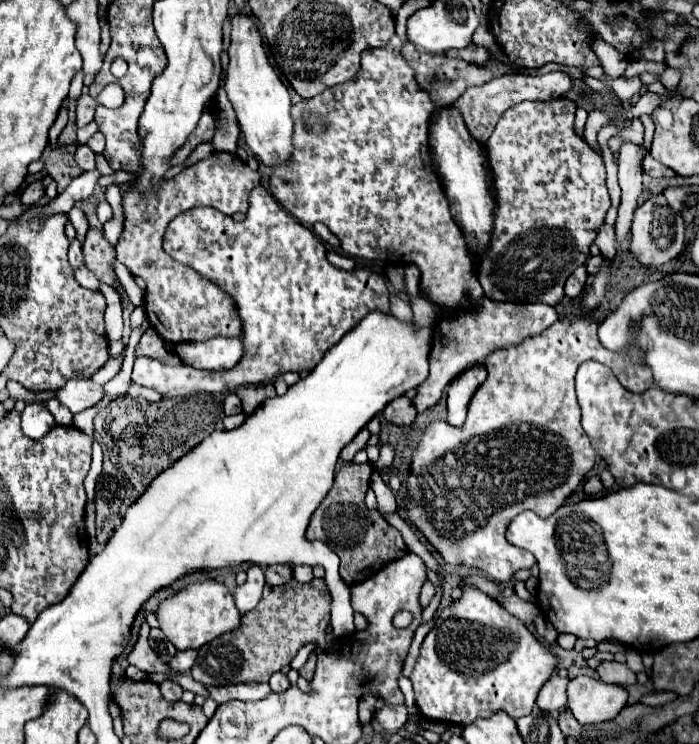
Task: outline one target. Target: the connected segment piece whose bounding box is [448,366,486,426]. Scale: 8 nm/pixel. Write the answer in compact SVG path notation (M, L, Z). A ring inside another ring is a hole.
M474 366L462 372L456 380L452 380L452 384L448 386L448 422L452 426L464 424L468 402L484 380L486 380L484 366Z

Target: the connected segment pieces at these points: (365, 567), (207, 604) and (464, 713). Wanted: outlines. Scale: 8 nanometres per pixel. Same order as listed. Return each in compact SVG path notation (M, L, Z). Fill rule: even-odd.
M344 464L336 474L334 486L312 514L306 538L326 542L340 556L340 576L352 586L374 576L384 564L402 558L408 548L402 540L402 534L392 528L382 514L368 510L364 504L364 494L368 490L368 478L372 474L372 464Z
M202 580L192 582L184 590L176 592L174 596L160 602L156 610L156 618L160 622L160 630L164 636L178 648L200 648L220 634L228 630L236 630L240 626L240 612L234 606L234 598L228 592L228 588L216 580Z
M464 588L460 600L438 612L434 628L420 646L420 656L412 672L416 706L424 720L428 718L450 726L468 726L476 718L492 716L498 710L504 710L510 718L518 720L532 712L536 696L542 684L556 670L556 664L556 656L550 654L518 618L506 612L504 606L476 588Z

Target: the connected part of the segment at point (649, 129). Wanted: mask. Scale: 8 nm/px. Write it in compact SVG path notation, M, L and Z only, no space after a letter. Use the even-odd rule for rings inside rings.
M647 114L640 116L640 120L644 126L643 146L650 151L655 131L654 123L651 116Z

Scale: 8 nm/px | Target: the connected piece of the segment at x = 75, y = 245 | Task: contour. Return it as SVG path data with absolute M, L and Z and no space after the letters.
M76 238L70 242L68 256L70 256L70 264L72 264L74 268L80 268L80 266L84 264L84 262L82 262L82 244L80 244Z

